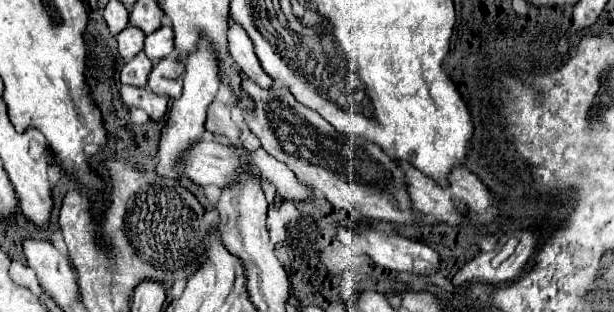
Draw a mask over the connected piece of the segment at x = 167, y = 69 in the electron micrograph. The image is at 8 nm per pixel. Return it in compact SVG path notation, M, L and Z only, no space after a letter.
M167 56L163 60L159 60L147 80L147 88L159 96L167 96L167 98L177 98L181 96L181 80L183 80L183 72L185 66L177 64L175 56Z

